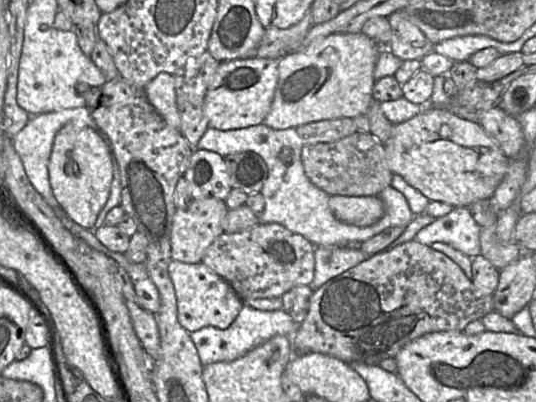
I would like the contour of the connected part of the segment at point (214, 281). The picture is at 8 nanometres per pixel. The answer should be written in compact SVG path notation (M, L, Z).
M172 260L168 272L176 294L178 321L186 331L192 333L206 326L224 330L235 321L243 301L227 281L202 262L189 264Z

